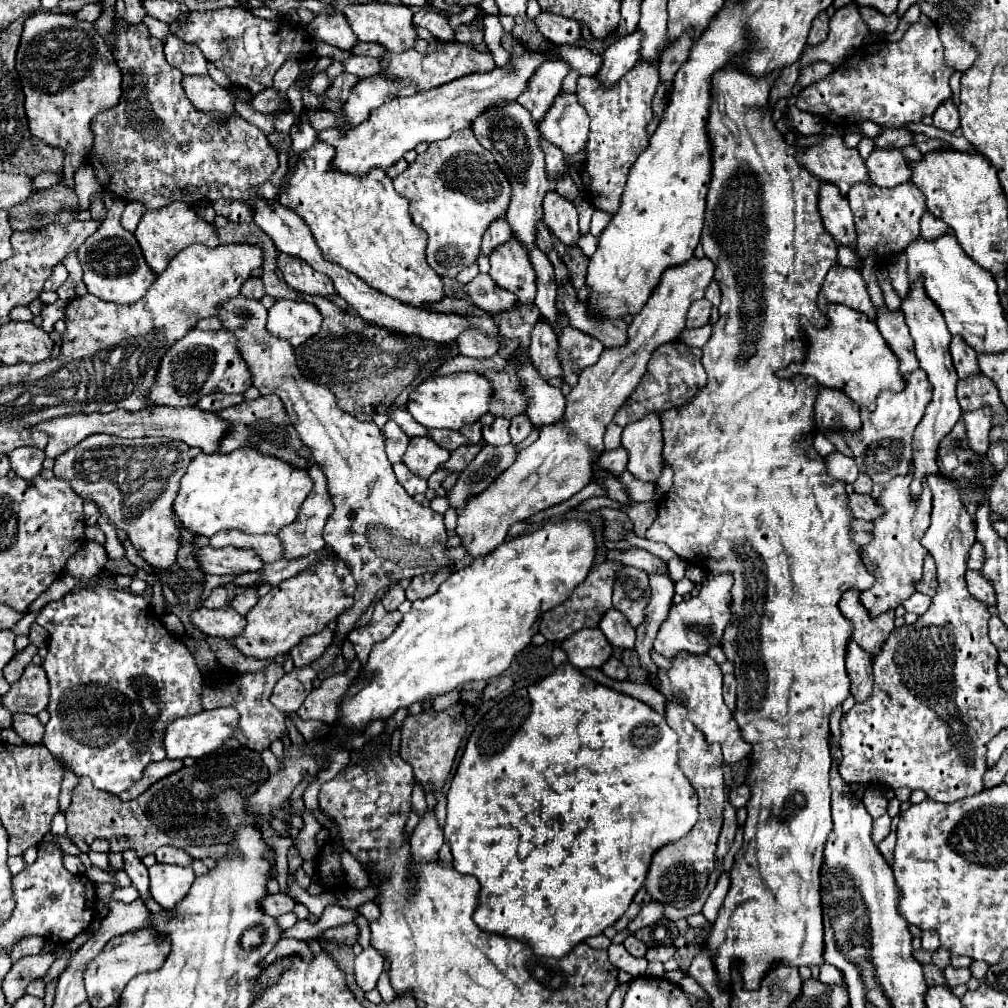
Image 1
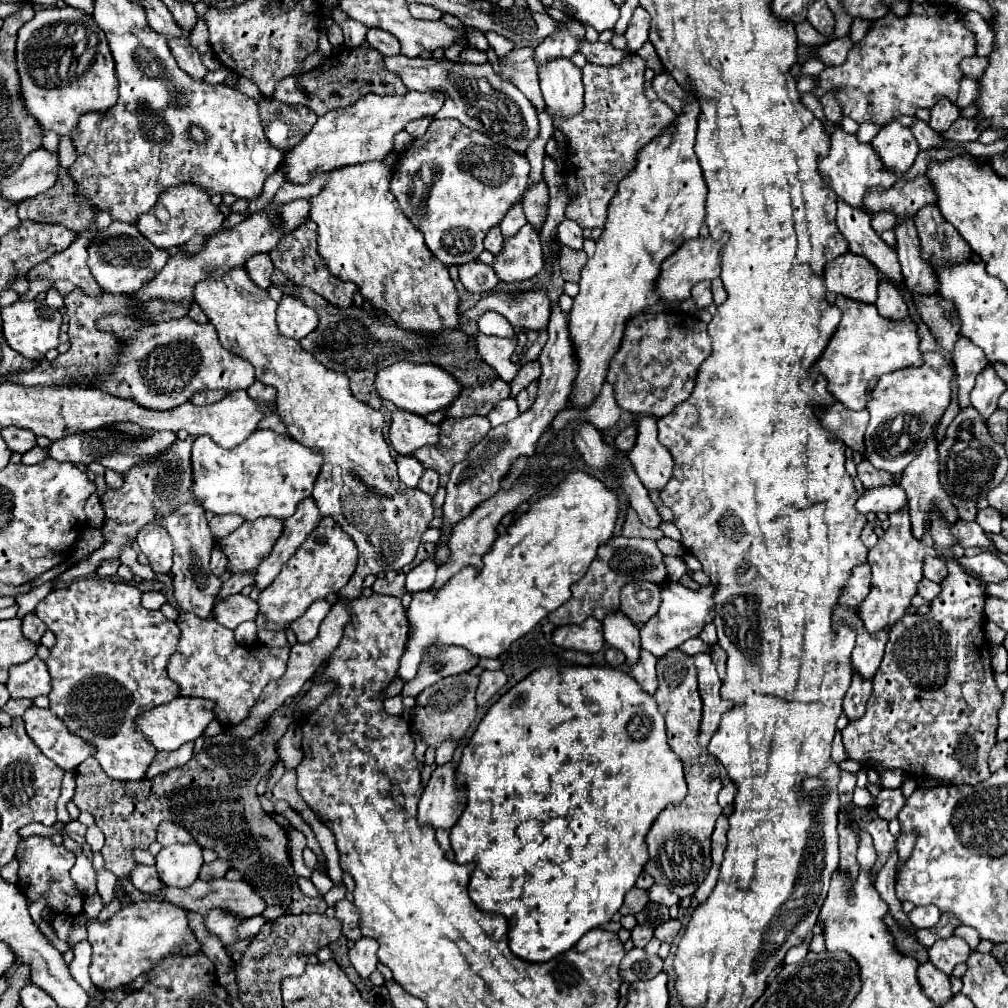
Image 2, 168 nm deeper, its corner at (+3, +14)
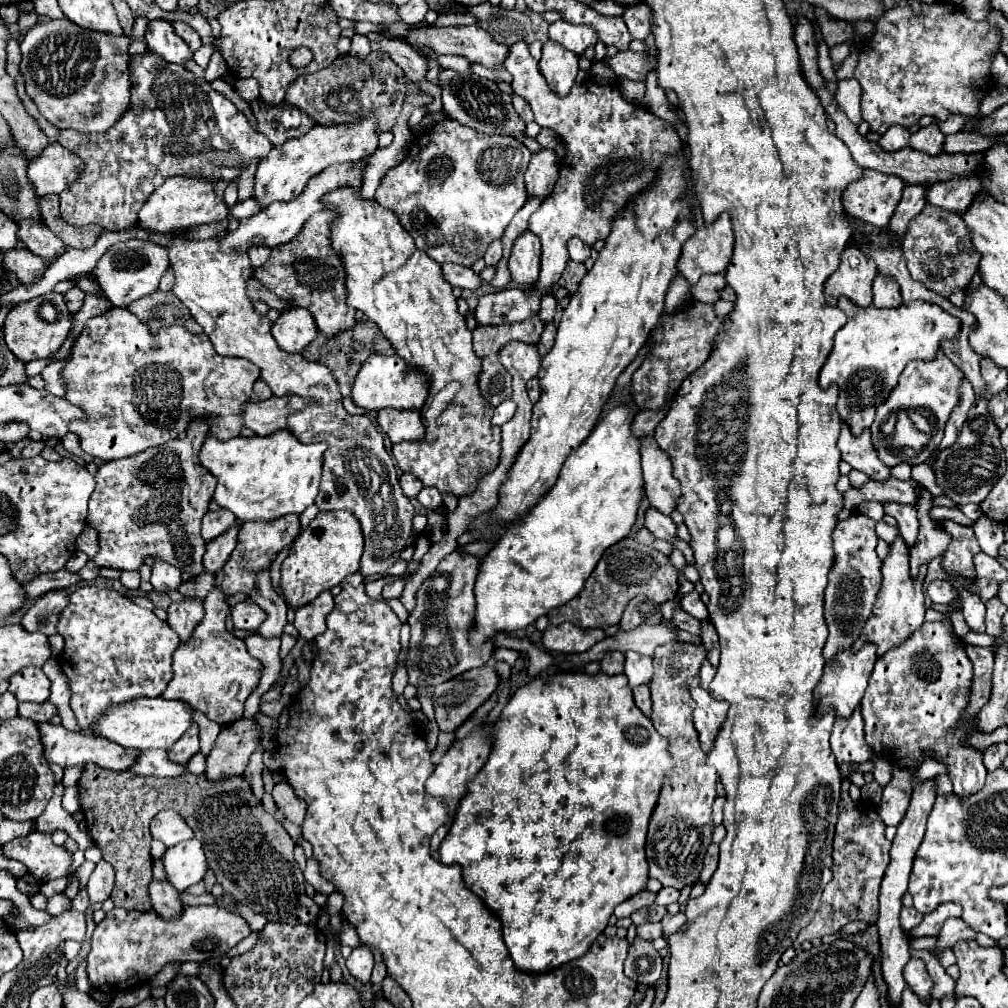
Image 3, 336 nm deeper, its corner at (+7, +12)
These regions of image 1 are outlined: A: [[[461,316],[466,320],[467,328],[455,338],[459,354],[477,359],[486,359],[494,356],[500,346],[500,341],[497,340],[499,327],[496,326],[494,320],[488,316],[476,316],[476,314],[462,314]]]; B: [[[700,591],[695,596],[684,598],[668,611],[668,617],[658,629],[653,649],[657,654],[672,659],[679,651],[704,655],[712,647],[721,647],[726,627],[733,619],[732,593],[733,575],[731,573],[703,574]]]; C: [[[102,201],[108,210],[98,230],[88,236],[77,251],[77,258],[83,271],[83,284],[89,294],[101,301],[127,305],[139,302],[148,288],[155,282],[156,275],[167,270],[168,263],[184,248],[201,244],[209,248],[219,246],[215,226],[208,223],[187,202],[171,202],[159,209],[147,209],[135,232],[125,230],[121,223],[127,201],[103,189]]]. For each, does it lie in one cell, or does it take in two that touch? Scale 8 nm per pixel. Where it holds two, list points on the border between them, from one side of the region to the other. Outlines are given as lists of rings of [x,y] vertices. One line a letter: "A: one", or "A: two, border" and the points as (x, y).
A: one
B: one
C: two, border (133, 232), (147, 266), (153, 273), (157, 274)

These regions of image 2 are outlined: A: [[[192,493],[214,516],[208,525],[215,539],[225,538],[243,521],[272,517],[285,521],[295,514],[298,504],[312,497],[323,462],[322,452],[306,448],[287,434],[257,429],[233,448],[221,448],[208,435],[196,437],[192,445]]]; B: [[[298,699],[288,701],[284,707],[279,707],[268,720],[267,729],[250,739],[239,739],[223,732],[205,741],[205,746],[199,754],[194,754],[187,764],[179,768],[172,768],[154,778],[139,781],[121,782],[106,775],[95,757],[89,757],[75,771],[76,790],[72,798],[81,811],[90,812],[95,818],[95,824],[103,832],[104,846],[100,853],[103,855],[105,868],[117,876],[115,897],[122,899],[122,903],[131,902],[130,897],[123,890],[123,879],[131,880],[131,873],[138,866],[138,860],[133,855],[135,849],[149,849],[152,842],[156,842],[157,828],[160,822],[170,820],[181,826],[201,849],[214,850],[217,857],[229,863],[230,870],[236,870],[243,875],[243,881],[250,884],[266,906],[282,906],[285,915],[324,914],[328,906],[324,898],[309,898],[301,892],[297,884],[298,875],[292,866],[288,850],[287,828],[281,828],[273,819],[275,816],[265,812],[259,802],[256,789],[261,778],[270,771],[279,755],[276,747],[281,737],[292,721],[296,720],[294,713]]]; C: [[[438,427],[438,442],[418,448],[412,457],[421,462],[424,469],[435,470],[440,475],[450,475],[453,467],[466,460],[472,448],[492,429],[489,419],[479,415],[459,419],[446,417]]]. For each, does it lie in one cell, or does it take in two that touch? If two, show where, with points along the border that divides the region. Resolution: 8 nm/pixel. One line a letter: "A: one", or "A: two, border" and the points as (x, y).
A: two, border (214, 515), (237, 513), (244, 520)
B: one
C: one

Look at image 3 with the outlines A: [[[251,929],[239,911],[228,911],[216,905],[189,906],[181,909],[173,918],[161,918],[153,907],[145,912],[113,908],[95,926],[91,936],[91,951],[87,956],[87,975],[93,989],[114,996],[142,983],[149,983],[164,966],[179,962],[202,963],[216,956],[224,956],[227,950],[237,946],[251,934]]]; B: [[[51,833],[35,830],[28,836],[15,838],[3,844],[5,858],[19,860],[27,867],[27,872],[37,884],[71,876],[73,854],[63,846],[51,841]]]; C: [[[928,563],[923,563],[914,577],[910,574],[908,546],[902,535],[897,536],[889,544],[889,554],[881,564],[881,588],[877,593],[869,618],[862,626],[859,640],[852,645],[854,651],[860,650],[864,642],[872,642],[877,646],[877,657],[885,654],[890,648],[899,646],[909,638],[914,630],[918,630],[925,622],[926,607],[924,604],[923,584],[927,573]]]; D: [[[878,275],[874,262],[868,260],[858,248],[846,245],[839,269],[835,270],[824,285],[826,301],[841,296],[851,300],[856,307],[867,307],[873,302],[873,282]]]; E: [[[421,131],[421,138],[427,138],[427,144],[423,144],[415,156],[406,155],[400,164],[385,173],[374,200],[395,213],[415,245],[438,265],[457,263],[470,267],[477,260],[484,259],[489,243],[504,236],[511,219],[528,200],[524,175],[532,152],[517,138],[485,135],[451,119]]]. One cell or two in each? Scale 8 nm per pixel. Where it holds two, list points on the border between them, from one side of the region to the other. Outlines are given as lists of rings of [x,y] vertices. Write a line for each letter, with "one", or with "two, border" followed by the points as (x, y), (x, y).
A: one
B: one
C: one
D: one
E: one

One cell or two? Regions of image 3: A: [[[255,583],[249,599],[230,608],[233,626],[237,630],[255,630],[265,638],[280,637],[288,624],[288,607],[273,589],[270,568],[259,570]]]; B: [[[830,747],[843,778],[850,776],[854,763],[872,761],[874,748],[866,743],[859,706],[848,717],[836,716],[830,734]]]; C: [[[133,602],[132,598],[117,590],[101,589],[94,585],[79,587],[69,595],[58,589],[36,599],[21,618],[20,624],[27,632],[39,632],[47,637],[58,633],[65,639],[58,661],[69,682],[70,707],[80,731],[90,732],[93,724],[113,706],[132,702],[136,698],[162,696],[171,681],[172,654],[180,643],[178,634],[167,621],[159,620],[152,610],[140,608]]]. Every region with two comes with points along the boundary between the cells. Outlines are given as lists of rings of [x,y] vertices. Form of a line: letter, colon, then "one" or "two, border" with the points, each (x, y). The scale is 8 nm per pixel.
A: two, border (249, 597), (265, 613), (265, 618), (257, 626), (256, 630)
B: one
C: two, border (68, 595), (66, 605), (57, 615), (55, 626), (57, 632)

